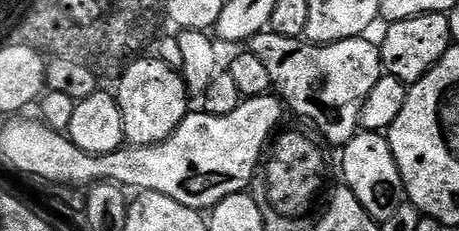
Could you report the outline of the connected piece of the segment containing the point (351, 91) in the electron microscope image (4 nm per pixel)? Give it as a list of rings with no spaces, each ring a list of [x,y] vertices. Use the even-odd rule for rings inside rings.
[[[263,32],[250,39],[248,50],[264,64],[273,93],[281,98],[283,107],[296,117],[311,122],[335,148],[341,148],[359,133],[358,120],[364,100],[384,77],[381,49],[368,39],[363,36],[311,44],[306,40]]]

